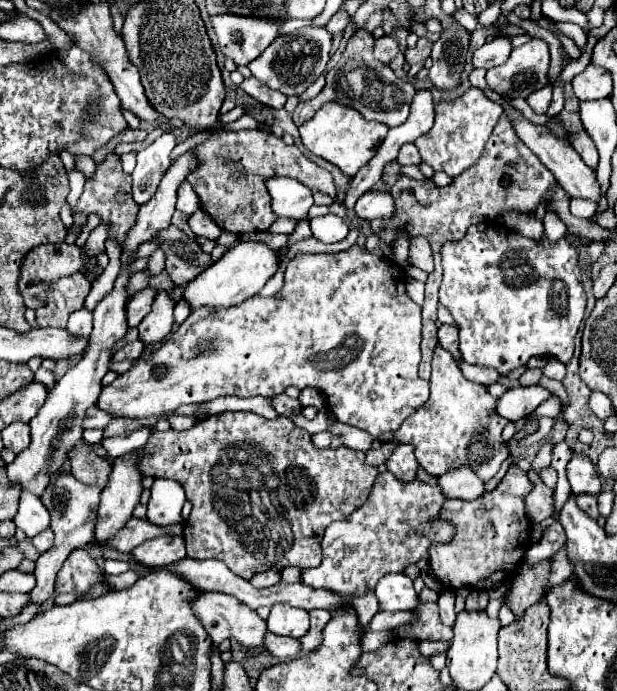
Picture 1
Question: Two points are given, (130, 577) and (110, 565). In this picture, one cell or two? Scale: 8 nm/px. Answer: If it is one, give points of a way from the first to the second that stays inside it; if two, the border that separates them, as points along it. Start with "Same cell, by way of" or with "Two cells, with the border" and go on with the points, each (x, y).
Two cells, with the border (103, 573), (107, 573), (110, 575), (119, 575), (128, 572), (130, 569)

